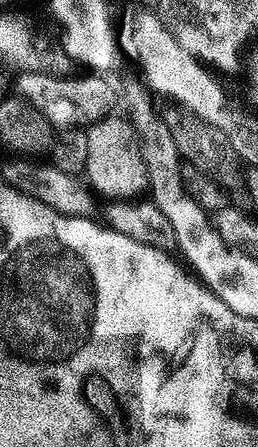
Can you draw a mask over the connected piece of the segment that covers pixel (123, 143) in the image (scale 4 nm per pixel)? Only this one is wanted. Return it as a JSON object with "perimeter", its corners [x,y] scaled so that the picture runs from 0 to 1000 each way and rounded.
{"perimeter":[[[461,255],[422,257],[349,280],[337,306],[341,360],[329,394],[376,434],[399,434],[411,445],[512,445],[574,423],[550,324],[496,266]]]}

